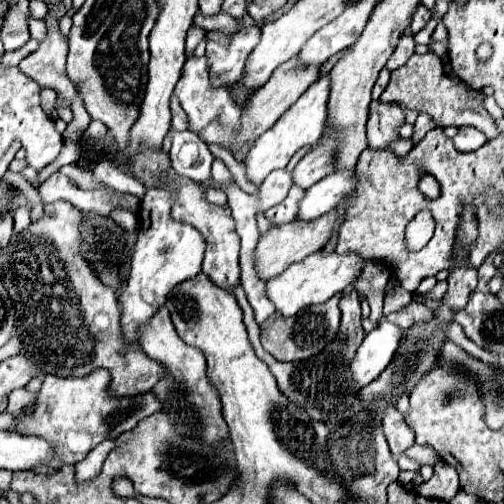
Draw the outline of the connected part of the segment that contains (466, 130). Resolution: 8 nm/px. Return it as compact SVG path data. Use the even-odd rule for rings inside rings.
M460 127L458 133L456 133L456 137L452 141L454 141L454 147L458 151L474 151L474 149L482 147L488 139L476 127Z

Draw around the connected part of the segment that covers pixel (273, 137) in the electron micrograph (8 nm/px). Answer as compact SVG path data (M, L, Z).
M322 77L320 81L314 81L306 89L306 93L276 121L276 125L270 127L254 143L254 147L248 151L248 155L242 161L246 167L246 177L254 185L260 185L274 169L284 169L298 149L306 145L316 145L320 141L328 121L328 95L330 95L330 77Z

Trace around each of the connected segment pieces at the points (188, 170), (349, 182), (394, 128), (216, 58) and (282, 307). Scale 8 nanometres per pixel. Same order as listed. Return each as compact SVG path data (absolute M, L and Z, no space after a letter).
M174 131L172 135L172 149L170 159L176 173L196 181L196 183L210 183L210 167L212 167L212 153L208 145L190 131Z
M334 171L320 179L314 187L310 187L298 203L298 219L312 221L328 211L332 211L338 201L356 189L358 177L350 175L348 171Z
M372 101L368 117L368 147L386 149L398 139L398 127L404 123L404 111L396 103Z
M250 27L242 29L232 37L232 43L228 47L222 47L214 41L206 43L206 61L208 61L208 73L210 73L210 85L222 87L234 81L240 81L244 73L244 63L252 47L256 47L260 41L260 29Z
M312 253L310 257L304 257L298 263L292 263L284 273L270 279L266 283L266 297L274 303L276 313L282 317L292 317L298 313L298 309L326 303L332 295L344 291L348 285L352 285L356 273L364 269L366 259L362 259L356 253Z

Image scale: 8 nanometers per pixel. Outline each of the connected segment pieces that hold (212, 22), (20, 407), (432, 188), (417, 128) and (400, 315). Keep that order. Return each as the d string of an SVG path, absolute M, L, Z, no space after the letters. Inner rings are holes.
M198 13L198 15L194 17L194 23L196 23L198 27L204 27L206 31L212 31L212 29L234 31L234 29L240 27L238 19L234 19L234 17L226 15L226 13L218 13L218 15L214 15L214 17L202 17L202 13Z
M25 388L13 390L8 396L8 411L12 415L20 415L24 411L24 407L28 407L34 401L36 393L30 393Z
M428 173L422 175L418 187L420 187L420 191L422 191L428 199L438 199L438 197L440 197L440 183L436 181L436 177L432 177L432 175L428 175Z
M420 113L418 115L418 119L416 119L416 123L414 123L414 143L418 143L430 129L434 129L436 127L436 123L426 115L426 113Z
M412 301L412 303L408 303L408 307L390 313L386 319L392 321L392 323L396 323L398 327L404 327L406 329L406 327L412 327L414 323L430 321L432 319L432 311L426 309L426 305Z

